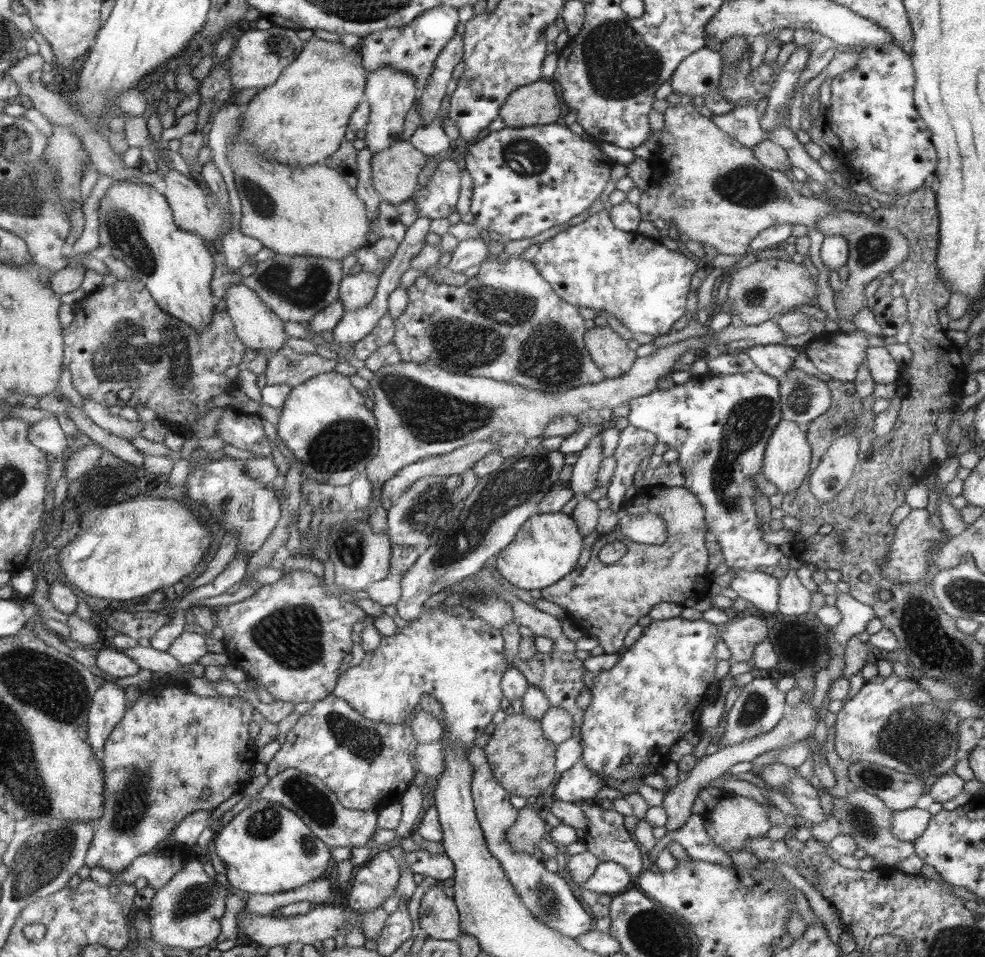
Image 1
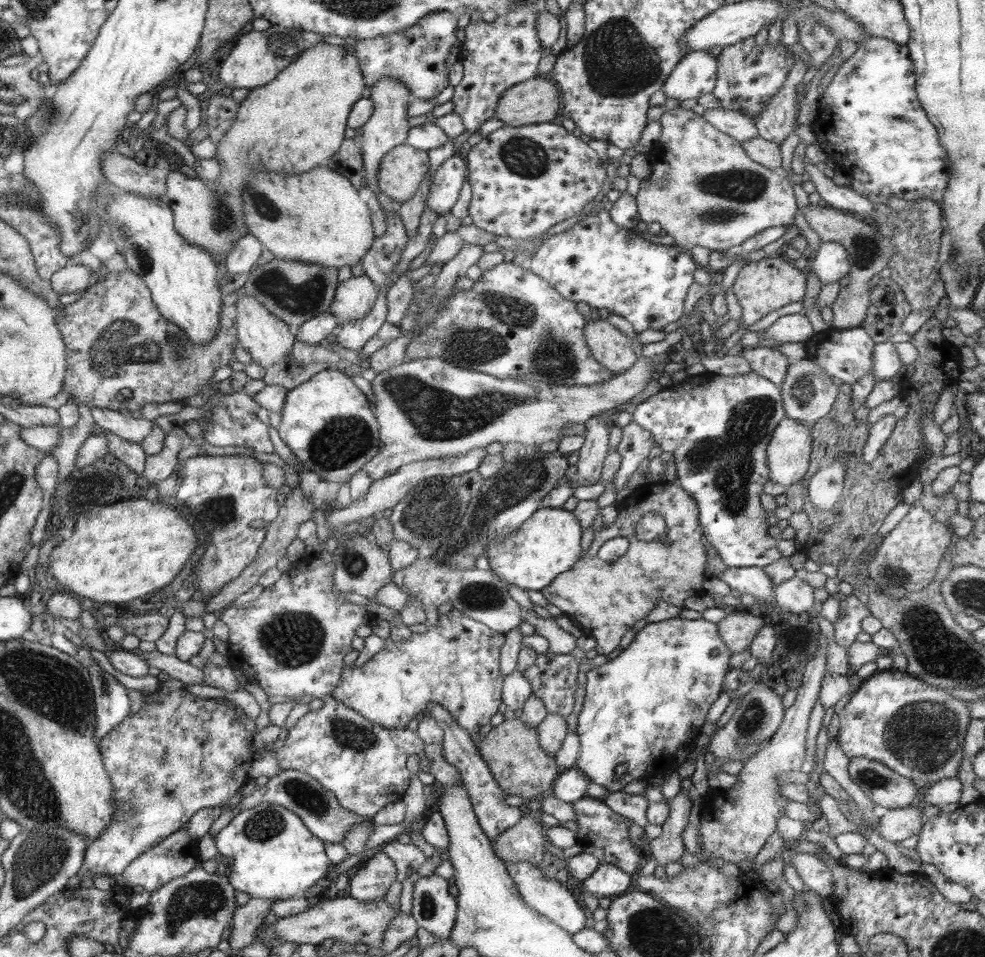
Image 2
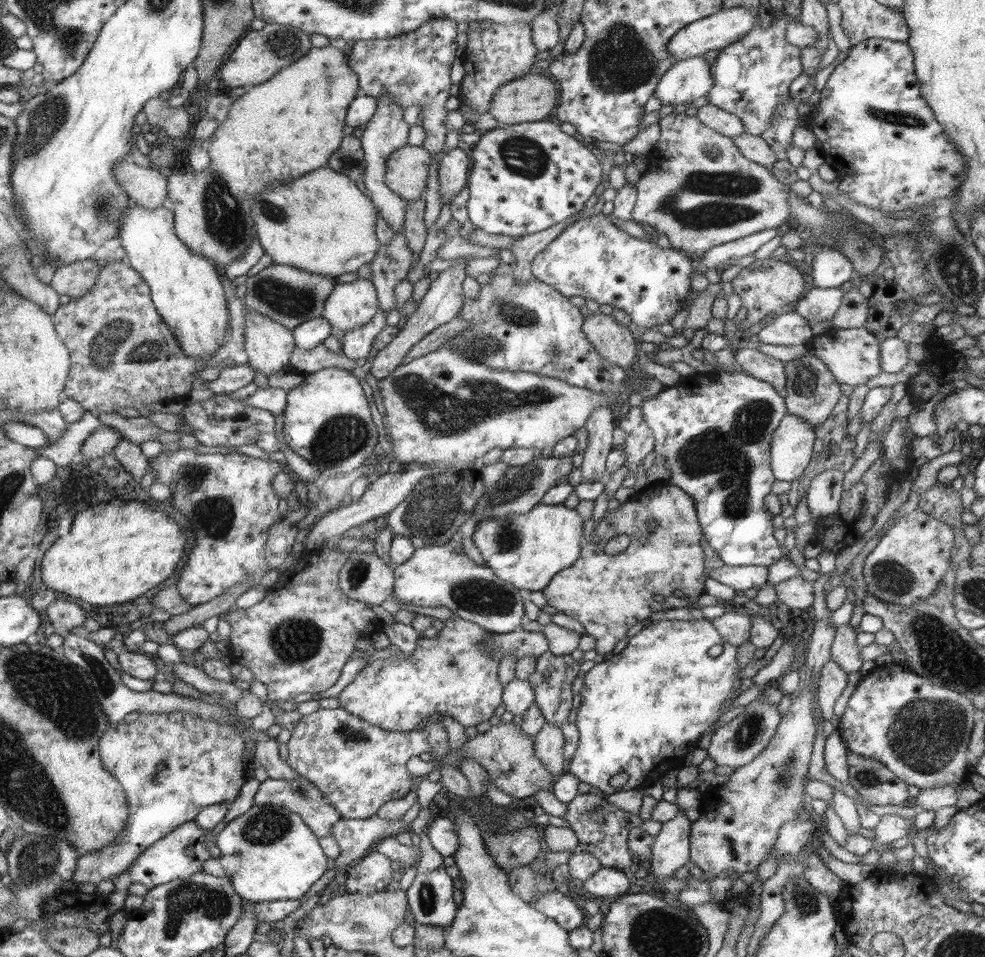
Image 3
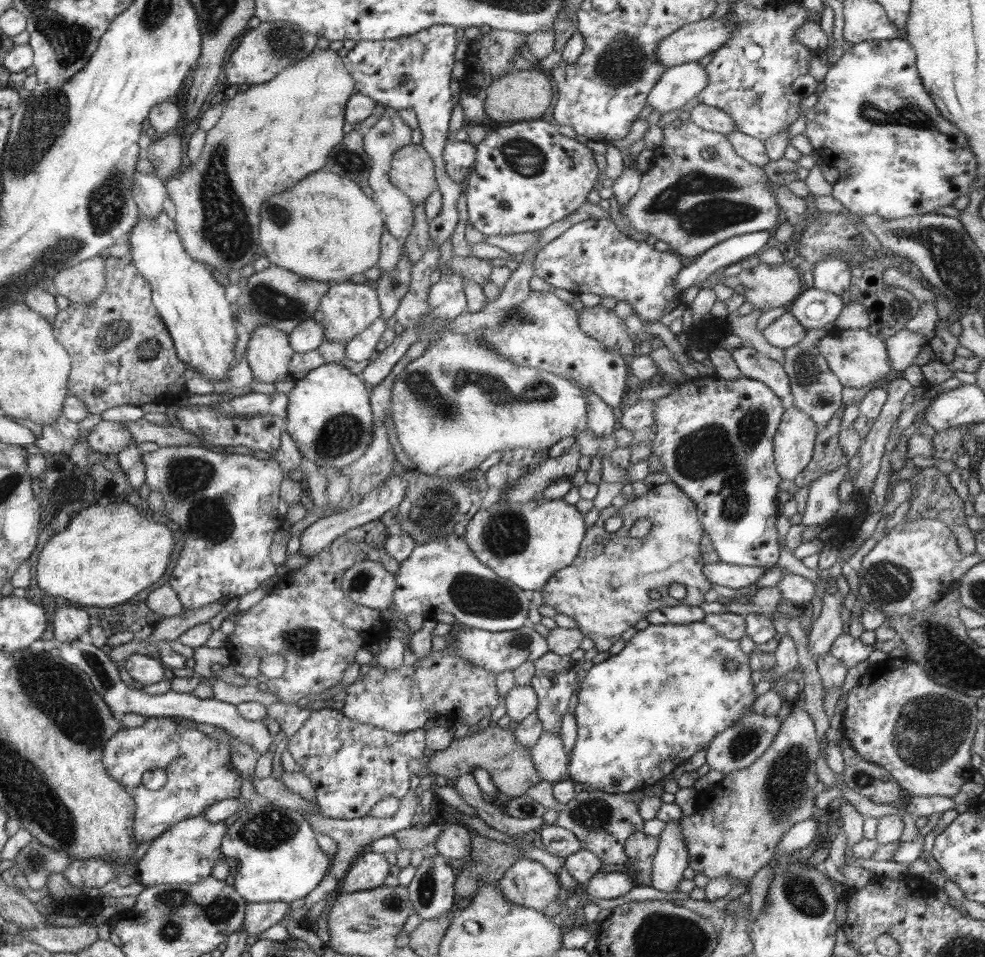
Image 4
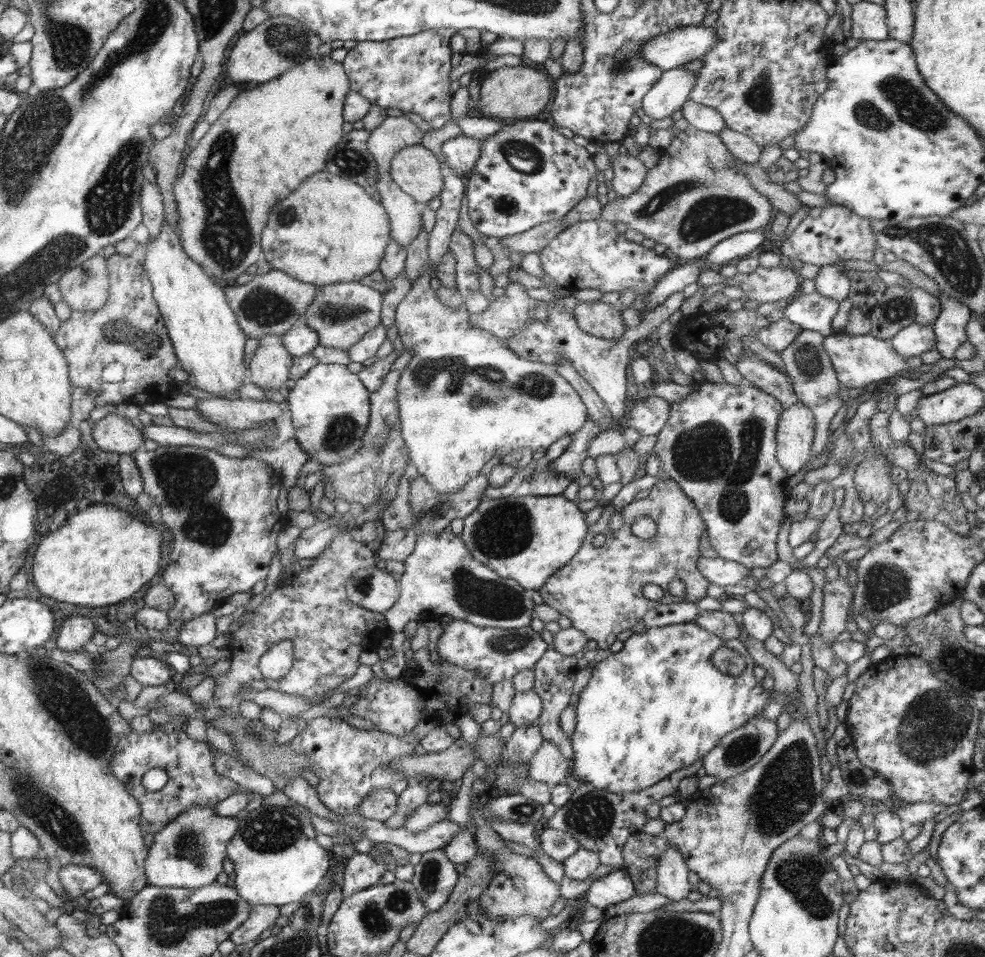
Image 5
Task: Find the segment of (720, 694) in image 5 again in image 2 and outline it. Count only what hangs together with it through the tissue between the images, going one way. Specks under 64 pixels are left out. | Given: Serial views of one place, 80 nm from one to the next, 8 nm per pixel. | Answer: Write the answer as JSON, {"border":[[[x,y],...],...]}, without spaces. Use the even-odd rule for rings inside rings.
{"border":[[[676,617],[648,623],[636,633],[626,650],[617,652],[608,663],[593,666],[586,673],[586,695],[577,716],[576,730],[581,745],[575,767],[610,793],[622,791],[634,780],[650,780],[658,769],[663,770],[665,761],[677,750],[689,746],[706,724],[710,706],[720,698],[725,690],[725,677],[733,671],[728,663],[732,655],[715,622]],[[714,650],[718,651],[717,656],[712,656]],[[620,764],[629,767],[623,777],[616,779],[614,770]]]}

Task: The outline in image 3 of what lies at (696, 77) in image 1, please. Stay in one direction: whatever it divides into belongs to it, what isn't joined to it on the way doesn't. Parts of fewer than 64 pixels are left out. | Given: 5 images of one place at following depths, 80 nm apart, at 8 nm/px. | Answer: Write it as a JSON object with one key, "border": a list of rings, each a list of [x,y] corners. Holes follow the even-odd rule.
{"border":[[[702,56],[675,62],[657,82],[654,94],[662,106],[678,106],[707,95],[713,85],[710,63]]]}

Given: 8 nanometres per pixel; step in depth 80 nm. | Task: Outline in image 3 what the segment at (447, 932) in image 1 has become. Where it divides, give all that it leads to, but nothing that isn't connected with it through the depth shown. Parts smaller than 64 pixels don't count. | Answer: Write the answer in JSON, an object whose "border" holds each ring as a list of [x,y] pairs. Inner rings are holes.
{"border":[[[444,864],[436,870],[418,872],[412,886],[406,891],[409,909],[414,915],[415,923],[444,928],[445,931],[448,927],[451,927],[457,912],[457,905],[453,898],[454,886],[452,880],[453,876],[446,872]]]}

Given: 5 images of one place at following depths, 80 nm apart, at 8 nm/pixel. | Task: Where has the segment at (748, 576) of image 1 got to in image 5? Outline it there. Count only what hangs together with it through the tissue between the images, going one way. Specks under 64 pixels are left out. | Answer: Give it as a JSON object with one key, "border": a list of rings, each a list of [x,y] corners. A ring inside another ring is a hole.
{"border":[[[702,555],[698,557],[696,566],[710,583],[723,587],[730,586],[730,584],[741,584],[751,571],[738,562],[722,557],[704,557]]]}

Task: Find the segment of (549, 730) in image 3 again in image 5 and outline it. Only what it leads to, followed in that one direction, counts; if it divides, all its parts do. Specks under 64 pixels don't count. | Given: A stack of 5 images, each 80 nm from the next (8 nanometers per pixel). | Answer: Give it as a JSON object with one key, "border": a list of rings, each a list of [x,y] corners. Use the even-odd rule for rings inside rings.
{"border":[[[544,740],[540,750],[530,759],[529,777],[556,786],[572,774],[572,764],[573,761],[568,760],[556,744]]]}

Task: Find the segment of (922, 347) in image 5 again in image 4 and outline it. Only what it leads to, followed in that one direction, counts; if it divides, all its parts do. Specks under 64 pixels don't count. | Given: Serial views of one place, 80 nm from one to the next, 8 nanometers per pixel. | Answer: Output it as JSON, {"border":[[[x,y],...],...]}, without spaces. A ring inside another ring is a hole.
{"border":[[[910,329],[899,330],[894,336],[884,340],[889,354],[893,374],[909,374],[918,352],[928,343],[921,334]]]}

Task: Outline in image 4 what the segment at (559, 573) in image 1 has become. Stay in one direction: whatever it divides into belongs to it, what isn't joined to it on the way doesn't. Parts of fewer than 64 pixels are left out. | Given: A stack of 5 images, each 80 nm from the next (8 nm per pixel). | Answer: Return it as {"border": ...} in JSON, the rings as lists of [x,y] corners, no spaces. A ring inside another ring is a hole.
{"border":[[[530,500],[526,504],[506,504],[497,502],[488,509],[480,510],[468,522],[463,539],[474,556],[489,566],[498,576],[517,584],[522,590],[539,590],[545,588],[553,574],[570,566],[580,552],[585,537],[586,524],[584,515],[575,506],[564,500]]]}

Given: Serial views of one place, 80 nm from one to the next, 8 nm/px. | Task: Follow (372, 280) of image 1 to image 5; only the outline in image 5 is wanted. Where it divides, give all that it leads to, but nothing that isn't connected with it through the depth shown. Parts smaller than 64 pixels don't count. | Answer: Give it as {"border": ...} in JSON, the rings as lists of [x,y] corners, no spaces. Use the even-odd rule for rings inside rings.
{"border":[[[338,282],[319,287],[313,301],[307,306],[300,322],[305,322],[318,334],[319,344],[328,348],[348,350],[381,321],[384,308],[384,294],[359,282]]]}

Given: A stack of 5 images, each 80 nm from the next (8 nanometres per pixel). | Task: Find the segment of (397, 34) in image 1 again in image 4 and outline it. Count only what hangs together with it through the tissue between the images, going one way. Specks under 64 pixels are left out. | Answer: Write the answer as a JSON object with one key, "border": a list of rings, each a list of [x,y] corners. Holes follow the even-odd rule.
{"border":[[[436,24],[417,34],[402,36],[395,40],[362,40],[352,43],[349,45],[348,54],[344,57],[345,66],[352,77],[356,79],[356,92],[374,99],[374,102],[384,105],[387,109],[399,111],[400,109],[411,108],[416,113],[419,129],[423,134],[421,145],[425,147],[430,157],[432,157],[436,183],[438,183],[437,191],[442,195],[440,212],[433,219],[429,219],[428,229],[431,241],[433,240],[438,245],[446,242],[454,232],[454,228],[458,224],[458,216],[460,216],[457,204],[460,196],[465,194],[464,183],[460,182],[458,184],[446,175],[443,159],[443,149],[449,141],[446,136],[449,131],[451,110],[453,109],[450,84],[452,84],[452,69],[456,62],[454,54],[456,54],[456,46],[458,46],[456,34],[458,34],[456,27]]]}

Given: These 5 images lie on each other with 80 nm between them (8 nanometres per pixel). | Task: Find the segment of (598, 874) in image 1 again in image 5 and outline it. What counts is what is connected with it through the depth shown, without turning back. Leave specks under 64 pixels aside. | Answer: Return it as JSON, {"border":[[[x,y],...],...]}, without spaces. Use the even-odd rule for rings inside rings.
{"border":[[[619,869],[602,878],[596,878],[584,896],[589,905],[609,911],[614,904],[635,896],[634,893],[635,887],[630,876]]]}

